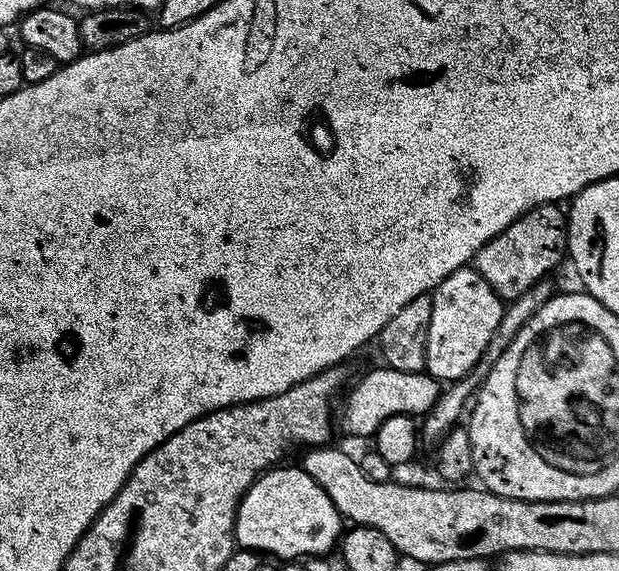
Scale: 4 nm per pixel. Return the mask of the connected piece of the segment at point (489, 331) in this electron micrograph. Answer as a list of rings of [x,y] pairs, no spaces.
[[[474,268],[455,270],[450,276],[442,280],[436,289],[431,291],[432,307],[430,308],[430,336],[426,336],[426,364],[424,370],[431,374],[441,384],[451,384],[467,376],[478,363],[479,357],[490,344],[490,336],[494,336],[494,328],[504,315],[505,303],[496,295],[494,288],[478,276]]]

